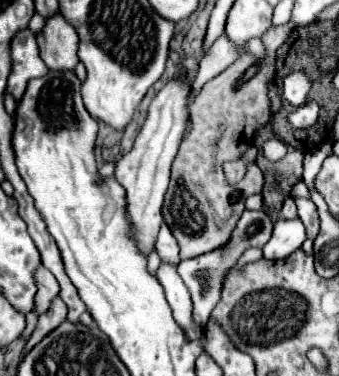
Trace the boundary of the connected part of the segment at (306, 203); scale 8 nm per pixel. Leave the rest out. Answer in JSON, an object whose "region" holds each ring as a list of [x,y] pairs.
{"region":[[[294,198],[296,206],[298,206],[298,218],[304,222],[308,238],[316,238],[318,234],[318,212],[316,212],[316,204],[310,198]]]}

